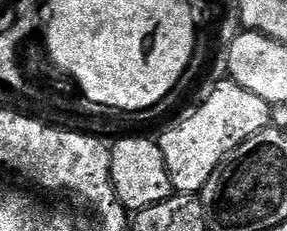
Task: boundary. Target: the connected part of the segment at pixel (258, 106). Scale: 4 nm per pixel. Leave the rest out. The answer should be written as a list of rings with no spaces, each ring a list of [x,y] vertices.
[[[232,79],[224,80],[210,91],[209,98],[190,117],[163,130],[159,136],[163,163],[167,163],[167,175],[174,194],[200,194],[207,179],[211,179],[211,175],[217,172],[235,147],[270,128],[271,107],[267,102],[252,91],[247,91],[247,87],[239,87],[239,83]]]

